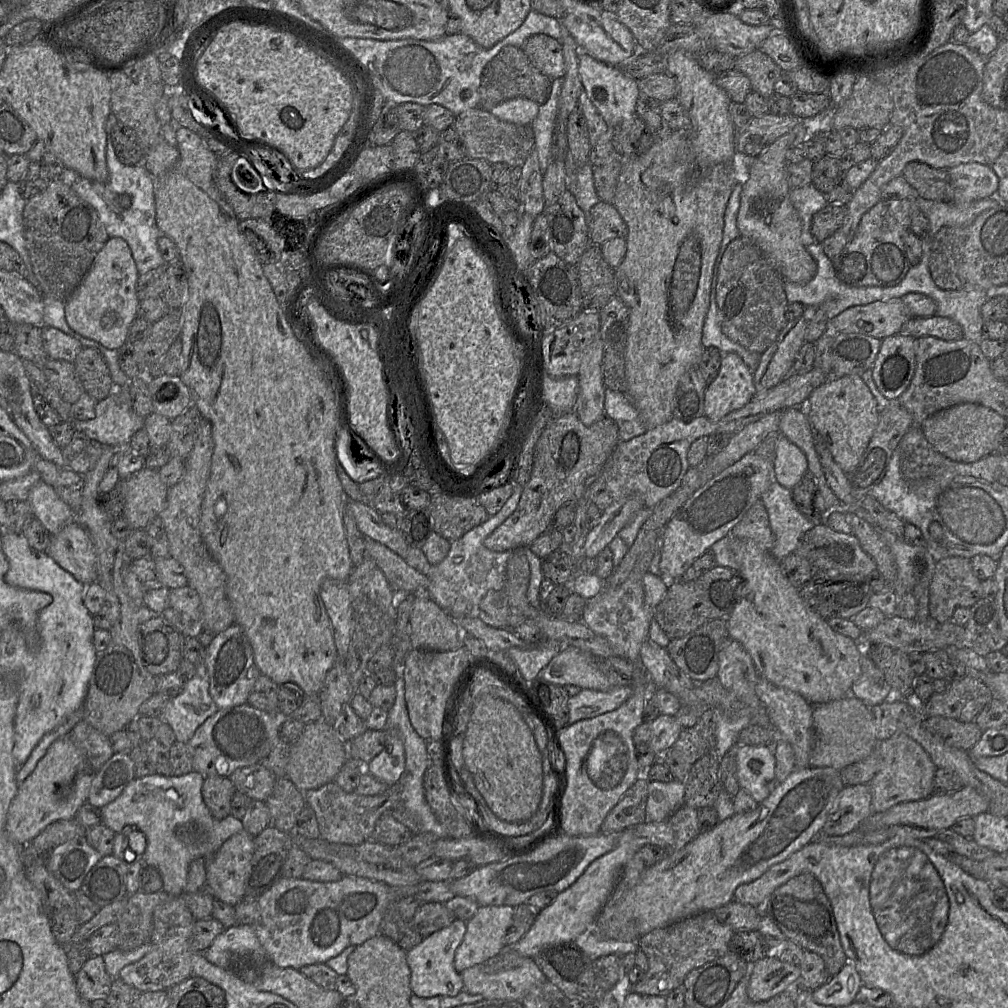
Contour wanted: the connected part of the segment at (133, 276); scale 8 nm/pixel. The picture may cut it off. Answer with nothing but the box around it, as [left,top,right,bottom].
[65,238,140,349]

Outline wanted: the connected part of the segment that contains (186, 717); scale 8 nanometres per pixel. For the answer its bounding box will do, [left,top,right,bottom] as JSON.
[161,664,218,743]

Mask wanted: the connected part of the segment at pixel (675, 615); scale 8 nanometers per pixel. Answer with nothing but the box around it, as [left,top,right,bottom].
[653,565,744,640]

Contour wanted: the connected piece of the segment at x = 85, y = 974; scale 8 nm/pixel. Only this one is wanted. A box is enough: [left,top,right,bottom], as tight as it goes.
[76,955,113,1002]

